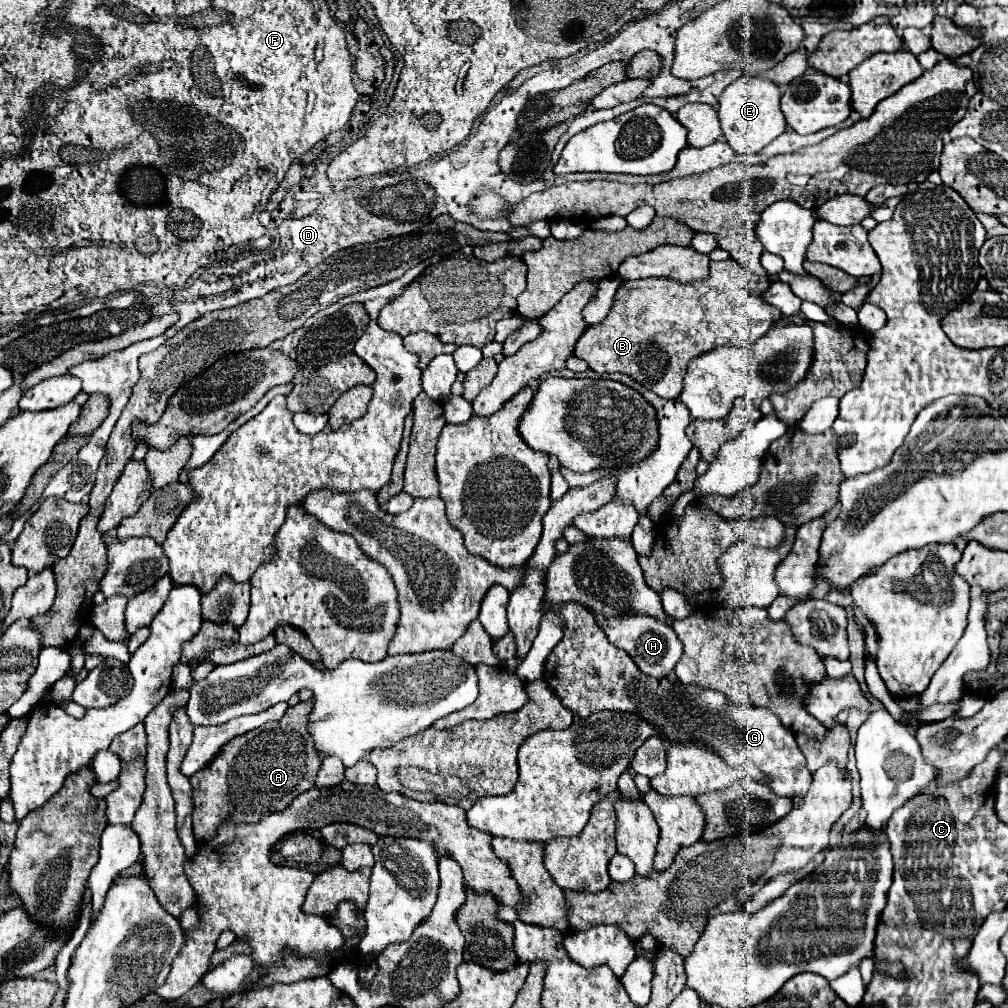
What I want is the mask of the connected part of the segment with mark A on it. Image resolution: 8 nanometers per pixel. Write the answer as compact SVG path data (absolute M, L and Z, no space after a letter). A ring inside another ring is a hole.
M301 701L289 707L279 721L231 739L205 769L191 775L195 801L193 835L199 843L213 839L223 819L231 823L257 823L269 813L283 811L299 793L313 787L321 757L307 731L311 707L311 701Z

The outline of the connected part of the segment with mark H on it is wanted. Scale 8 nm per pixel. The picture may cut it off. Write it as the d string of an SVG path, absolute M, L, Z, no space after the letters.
M633 613L617 615L615 619L603 619L601 615L595 615L595 619L601 625L601 629L607 633L609 641L615 647L627 651L627 655L635 661L635 665L645 675L651 675L655 679L669 677L671 671L675 669L675 663L683 655L683 645L679 643L679 637L667 623L661 623L661 621L645 617L645 615L633 615Z

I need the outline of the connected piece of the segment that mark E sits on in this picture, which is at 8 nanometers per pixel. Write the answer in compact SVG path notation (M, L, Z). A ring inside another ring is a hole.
M741 75L721 93L719 111L717 111L721 129L727 143L739 155L759 153L773 139L785 133L787 121L783 119L783 113L779 109L779 99L781 99L781 91L773 81L763 79L763 77L747 77L747 75Z

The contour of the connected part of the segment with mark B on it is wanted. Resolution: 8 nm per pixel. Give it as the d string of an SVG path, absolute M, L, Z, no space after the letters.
M735 259L711 261L709 277L699 283L675 283L675 279L639 279L625 281L617 293L609 315L599 323L591 325L575 345L575 355L583 359L597 373L621 371L637 379L641 385L665 399L675 399L681 393L683 377L689 359L703 355L721 345L745 347L763 337L771 323L781 317L781 311L767 305L761 293L769 287L769 279L751 273Z

